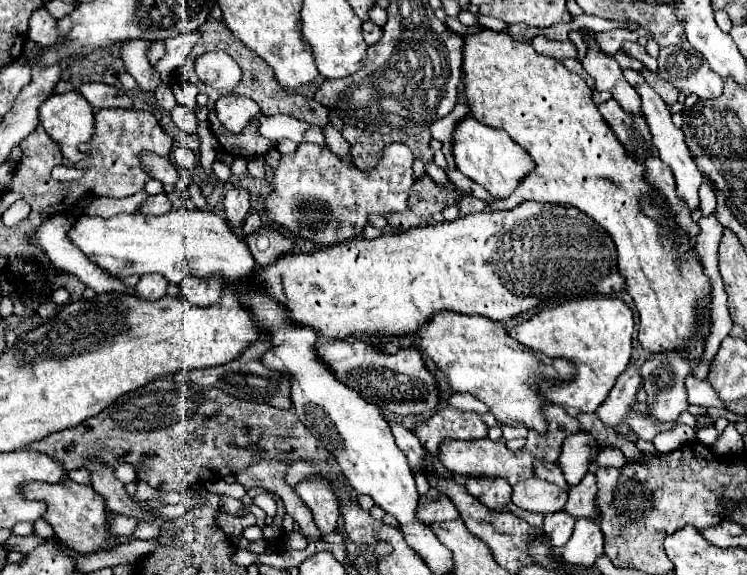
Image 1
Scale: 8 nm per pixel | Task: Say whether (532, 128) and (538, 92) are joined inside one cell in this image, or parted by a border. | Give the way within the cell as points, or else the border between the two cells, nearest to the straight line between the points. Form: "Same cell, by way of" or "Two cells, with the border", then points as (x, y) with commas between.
Same cell, by way of (543, 125), (556, 109), (548, 94)

